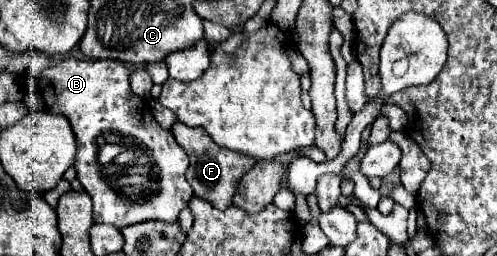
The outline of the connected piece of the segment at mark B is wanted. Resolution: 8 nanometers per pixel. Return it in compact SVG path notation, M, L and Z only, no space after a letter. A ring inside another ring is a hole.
M66 59L50 69L46 69L39 80L39 84L48 84L44 89L44 101L48 105L50 113L58 113L68 117L78 151L76 151L76 171L78 179L84 185L84 189L90 193L94 203L94 223L106 223L116 229L144 223L148 219L160 219L164 223L178 223L178 215L182 209L188 207L188 201L192 199L192 187L188 185L184 173L188 169L188 155L184 149L176 143L176 137L172 131L164 131L150 107L144 107L146 103L140 99L134 99L138 95L130 89L130 71L120 61L112 59ZM94 133L120 133L130 135L138 139L142 145L146 145L152 151L152 163L156 165L156 191L146 189L144 201L132 203L130 199L124 199L124 195L110 187L102 179L102 167L98 165L98 143L94 143Z

